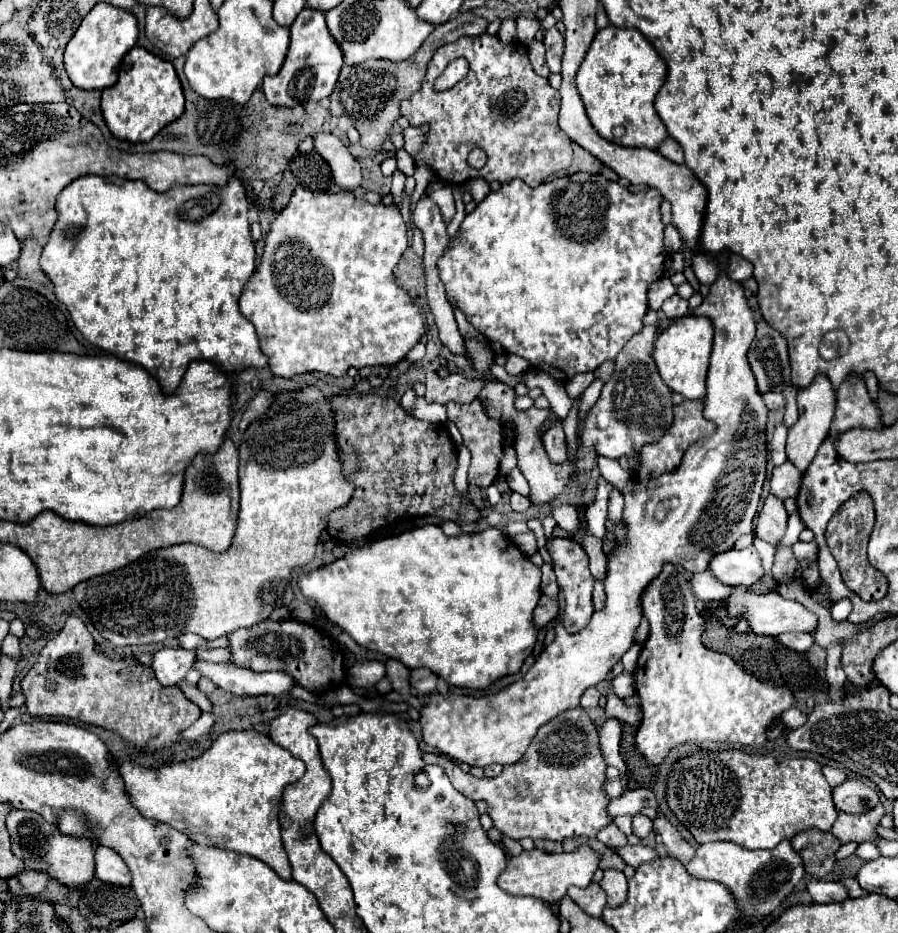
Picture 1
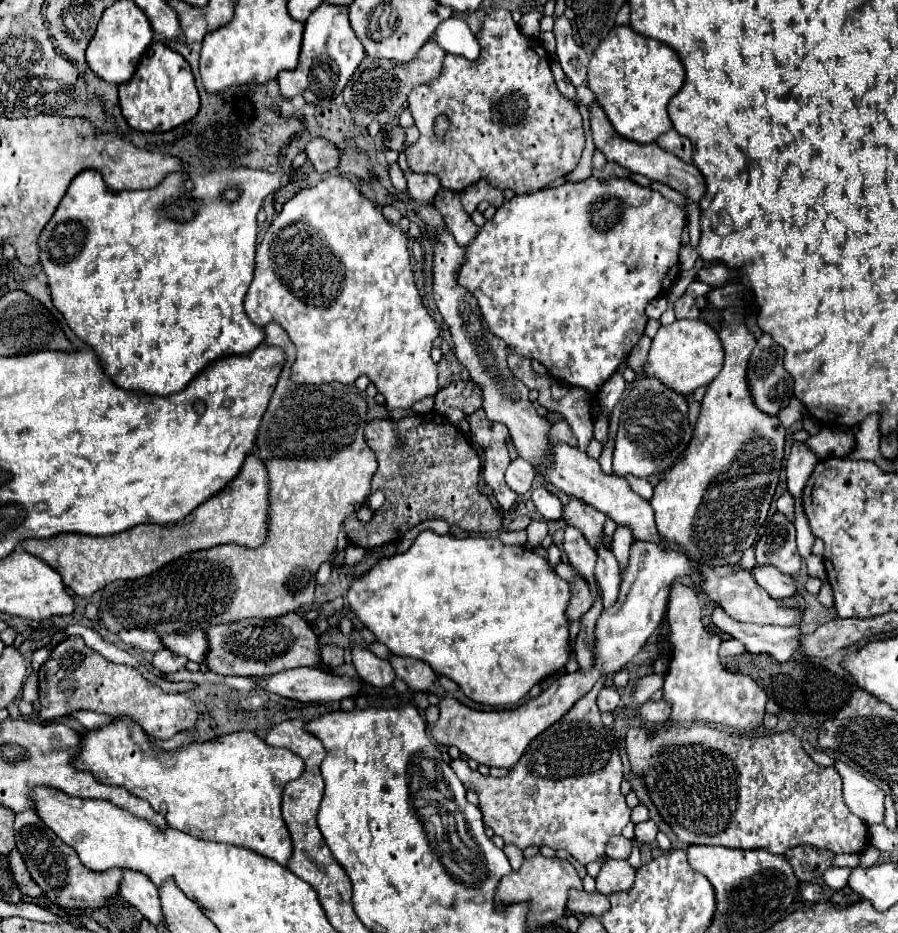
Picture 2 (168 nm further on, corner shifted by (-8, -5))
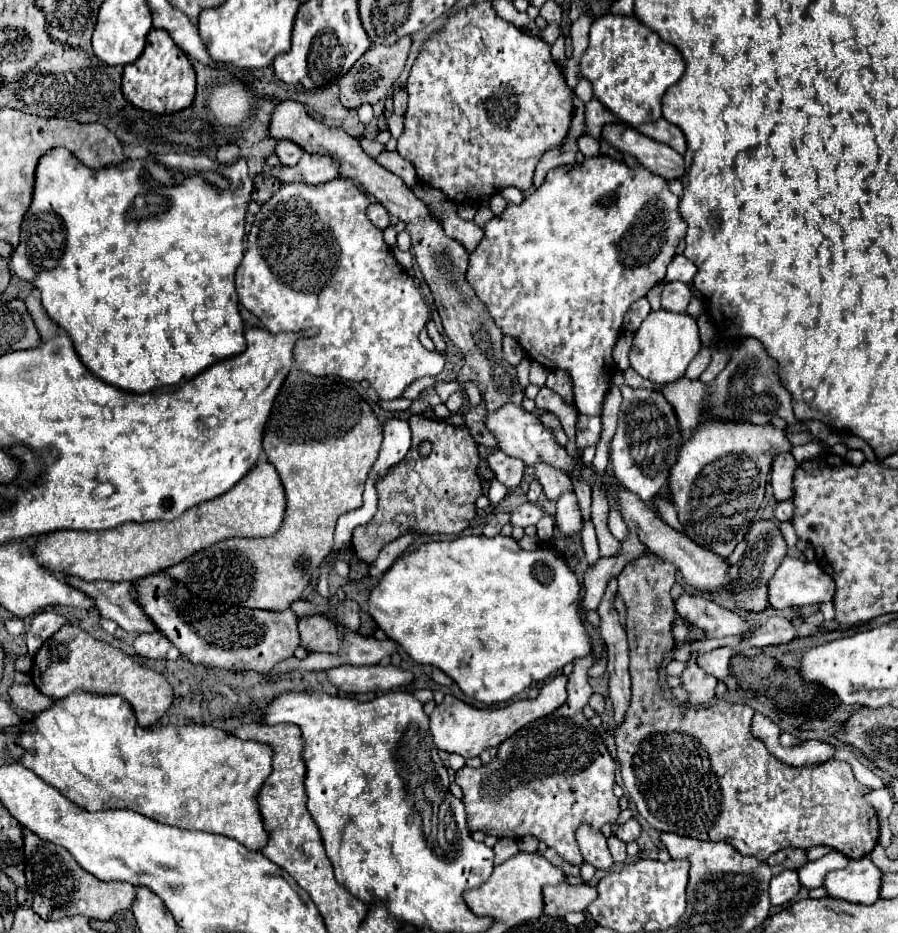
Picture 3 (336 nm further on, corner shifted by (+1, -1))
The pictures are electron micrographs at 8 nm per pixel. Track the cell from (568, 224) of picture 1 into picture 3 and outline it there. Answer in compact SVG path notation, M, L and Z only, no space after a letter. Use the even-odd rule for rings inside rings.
M586 158L584 164L576 164L576 166L562 166L556 168L552 172L548 172L546 180L542 182L540 188L534 190L534 194L526 196L522 204L508 204L506 210L500 216L494 216L486 226L484 226L484 238L480 240L480 244L476 246L474 252L470 252L470 266L466 272L466 278L470 282L470 286L476 290L476 296L486 304L488 314L494 318L496 326L500 326L502 334L516 338L522 348L526 350L526 354L540 362L544 368L548 370L566 370L570 374L570 378L574 380L574 404L576 410L580 414L586 416L598 416L602 410L602 402L604 402L604 394L610 388L610 380L612 380L612 370L614 370L614 360L612 360L612 350L618 342L618 338L624 332L624 316L630 310L632 302L636 302L638 298L646 296L648 290L652 286L656 286L658 282L664 280L666 268L672 262L676 248L680 244L680 240L686 236L686 224L684 218L678 210L678 196L674 196L668 190L668 182L652 172L648 172L646 168L638 166L636 170L630 170L626 164L610 160L610 158Z

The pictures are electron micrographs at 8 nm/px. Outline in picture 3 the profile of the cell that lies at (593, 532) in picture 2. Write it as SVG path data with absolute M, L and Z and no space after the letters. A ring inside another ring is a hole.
M536 464L534 472L536 472L538 482L544 488L546 498L552 500L552 502L556 502L560 498L560 494L572 490L572 480L560 470L554 470L554 468L546 466L546 464Z

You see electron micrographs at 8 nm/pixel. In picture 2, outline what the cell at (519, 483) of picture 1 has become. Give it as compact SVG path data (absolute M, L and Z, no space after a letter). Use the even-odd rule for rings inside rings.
M537 488L533 490L531 494L531 500L535 502L539 514L545 518L545 520L559 520L563 514L561 514L561 502L555 494L551 494L549 490L545 488Z

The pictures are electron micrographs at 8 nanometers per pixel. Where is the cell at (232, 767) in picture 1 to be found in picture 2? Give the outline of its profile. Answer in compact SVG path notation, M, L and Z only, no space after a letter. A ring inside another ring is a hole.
M117 716L109 724L99 726L97 730L87 730L81 736L81 748L73 758L77 770L91 772L95 780L109 786L123 786L137 798L143 798L151 804L155 812L165 814L165 820L171 828L187 832L199 840L217 840L225 844L243 846L263 854L283 866L291 858L291 836L281 818L281 794L289 780L297 780L303 770L301 758L297 758L287 748L267 746L253 732L233 732L227 736L215 736L207 742L191 742L177 750L165 752L153 748L137 722L127 716Z

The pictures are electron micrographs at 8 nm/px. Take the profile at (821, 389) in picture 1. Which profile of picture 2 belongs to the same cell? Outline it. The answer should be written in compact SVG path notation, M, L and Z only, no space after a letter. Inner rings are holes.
M803 442L793 444L791 454L787 458L787 466L785 466L785 470L787 470L787 488L789 488L789 494L793 498L801 498L805 482L811 476L813 466L817 462L819 460L815 458L815 454L811 450L807 450Z

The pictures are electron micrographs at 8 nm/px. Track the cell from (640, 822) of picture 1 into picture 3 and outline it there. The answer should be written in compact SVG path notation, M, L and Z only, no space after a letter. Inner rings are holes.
M630 818L626 824L622 824L622 826L616 830L616 836L618 836L620 840L624 840L624 842L634 842L634 840L638 840L640 832L642 832L642 826L640 826L634 818Z

